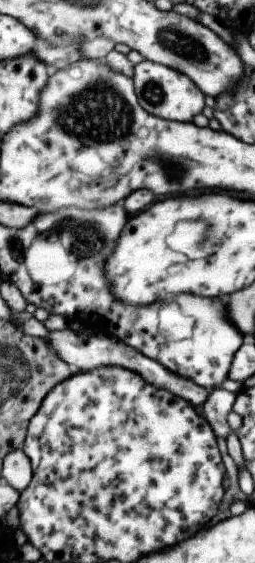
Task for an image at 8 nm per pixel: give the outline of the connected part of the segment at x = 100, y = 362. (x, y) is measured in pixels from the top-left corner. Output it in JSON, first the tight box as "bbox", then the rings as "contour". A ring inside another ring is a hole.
{"bbox":[44,329,210,407],"contour":[[[70,329],[56,330],[48,332],[46,340],[44,340],[52,350],[54,354],[65,362],[73,370],[92,370],[92,368],[100,368],[100,366],[118,366],[120,368],[126,368],[130,372],[136,372],[138,376],[142,376],[142,380],[146,380],[146,384],[152,384],[154,388],[162,388],[162,390],[168,390],[170,394],[176,395],[182,400],[186,400],[193,407],[198,407],[204,404],[204,400],[208,398],[210,391],[202,386],[194,384],[192,380],[180,378],[176,374],[172,374],[169,370],[166,370],[163,366],[160,366],[158,362],[154,362],[151,358],[144,356],[142,353],[126,346],[112,336],[107,336],[103,331],[93,331],[90,335],[86,336],[85,333],[75,333]]]}

